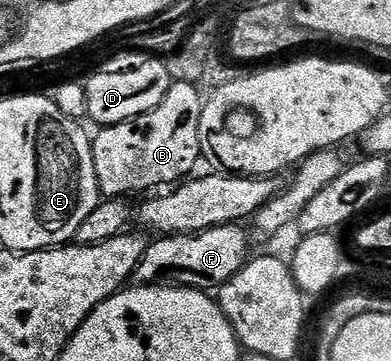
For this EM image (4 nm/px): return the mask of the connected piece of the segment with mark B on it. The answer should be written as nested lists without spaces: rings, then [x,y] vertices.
[[[175,81],[161,105],[149,109],[149,113],[96,130],[91,152],[100,196],[115,201],[134,191],[151,193],[154,187],[166,188],[186,180],[192,174],[190,171],[201,163],[203,150],[199,134],[204,102],[200,88],[194,83]]]

